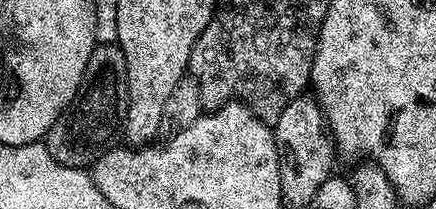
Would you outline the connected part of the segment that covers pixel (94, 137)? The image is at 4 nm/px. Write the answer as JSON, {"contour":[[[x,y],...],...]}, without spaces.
{"contour":[[[117,44],[94,45],[92,58],[73,102],[61,118],[46,131],[46,149],[64,166],[89,169],[108,150],[119,147],[126,135],[128,118],[128,62]]]}

